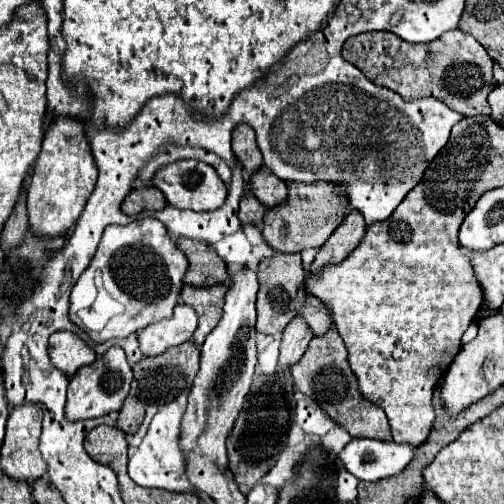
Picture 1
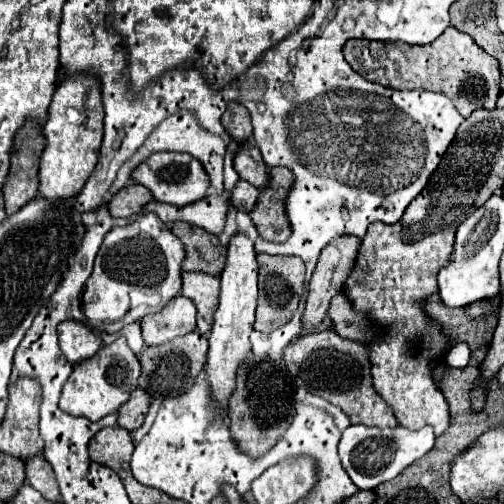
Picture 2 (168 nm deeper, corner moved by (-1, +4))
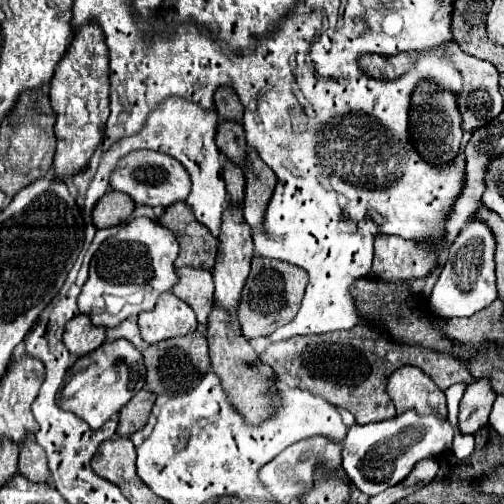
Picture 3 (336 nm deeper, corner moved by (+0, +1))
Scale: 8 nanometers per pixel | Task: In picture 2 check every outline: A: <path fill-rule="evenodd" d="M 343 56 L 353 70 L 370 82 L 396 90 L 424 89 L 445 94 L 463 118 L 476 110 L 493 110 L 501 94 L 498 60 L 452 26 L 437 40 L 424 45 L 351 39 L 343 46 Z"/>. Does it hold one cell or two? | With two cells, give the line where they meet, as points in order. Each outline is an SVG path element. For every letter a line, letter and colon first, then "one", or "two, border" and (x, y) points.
A: one

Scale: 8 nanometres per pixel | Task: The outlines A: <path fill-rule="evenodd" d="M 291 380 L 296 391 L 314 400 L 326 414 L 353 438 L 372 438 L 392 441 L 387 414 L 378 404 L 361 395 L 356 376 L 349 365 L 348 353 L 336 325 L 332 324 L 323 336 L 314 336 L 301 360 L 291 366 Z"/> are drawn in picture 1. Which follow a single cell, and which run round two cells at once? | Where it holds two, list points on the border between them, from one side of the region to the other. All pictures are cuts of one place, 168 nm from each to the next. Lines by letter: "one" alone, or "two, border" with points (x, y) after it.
A: one

